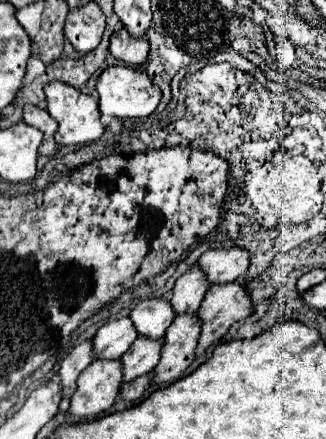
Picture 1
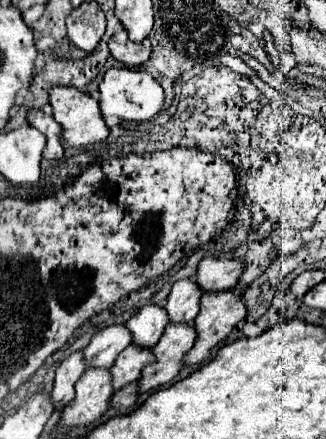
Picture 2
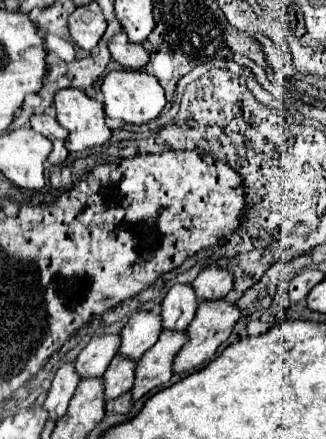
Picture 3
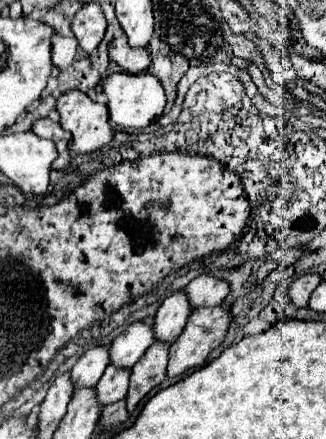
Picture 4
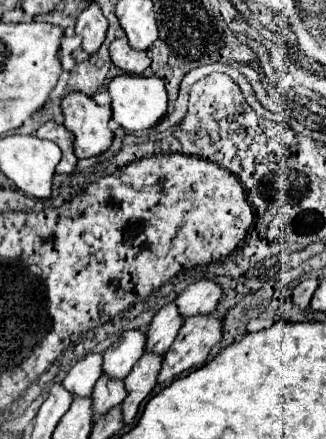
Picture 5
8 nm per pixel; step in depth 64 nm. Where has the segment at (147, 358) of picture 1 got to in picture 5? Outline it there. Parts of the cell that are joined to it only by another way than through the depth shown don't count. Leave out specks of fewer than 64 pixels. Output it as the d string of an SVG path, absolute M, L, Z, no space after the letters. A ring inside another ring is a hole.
M102 374L94 386L94 392L92 392L94 416L102 416L112 406L120 404L124 400L124 396L126 396L124 380L108 380L108 376Z

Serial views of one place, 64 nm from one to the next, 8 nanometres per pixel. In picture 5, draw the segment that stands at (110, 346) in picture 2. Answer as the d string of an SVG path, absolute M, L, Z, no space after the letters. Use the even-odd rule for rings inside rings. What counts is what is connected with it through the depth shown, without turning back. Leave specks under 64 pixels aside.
M86 354L76 366L70 368L68 376L64 378L66 390L70 390L74 396L90 396L96 380L102 376L100 372L102 354Z

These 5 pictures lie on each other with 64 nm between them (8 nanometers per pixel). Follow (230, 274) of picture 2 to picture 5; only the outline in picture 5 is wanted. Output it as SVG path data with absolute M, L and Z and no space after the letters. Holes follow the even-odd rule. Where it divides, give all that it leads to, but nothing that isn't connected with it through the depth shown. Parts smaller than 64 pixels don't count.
M202 278L202 280L188 284L184 288L184 292L176 298L176 304L178 304L182 316L188 318L188 316L196 316L196 314L214 312L220 296L222 296L222 286L208 278Z

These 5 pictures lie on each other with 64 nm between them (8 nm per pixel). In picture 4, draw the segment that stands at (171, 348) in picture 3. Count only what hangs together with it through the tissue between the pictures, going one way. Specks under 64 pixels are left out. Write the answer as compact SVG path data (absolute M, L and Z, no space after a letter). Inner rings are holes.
M156 342L152 344L146 354L132 366L130 376L130 390L126 396L128 412L136 408L136 404L156 386L166 380L166 364L168 364L168 350L170 344Z

